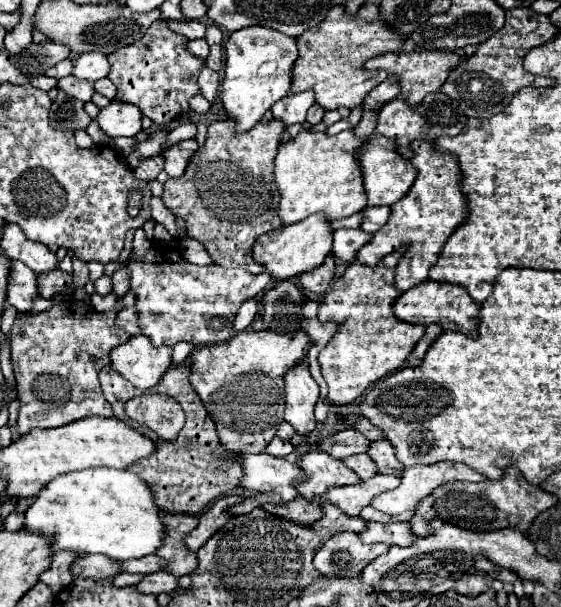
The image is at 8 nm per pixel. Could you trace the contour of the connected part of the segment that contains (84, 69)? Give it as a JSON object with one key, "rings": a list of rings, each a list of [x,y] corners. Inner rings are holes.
{"rings":[[[84,52],[78,56],[72,74],[80,80],[90,80],[96,82],[100,78],[106,78],[110,72],[110,64],[106,54],[96,54],[96,52]]]}

